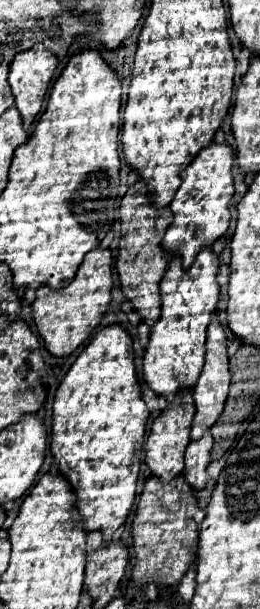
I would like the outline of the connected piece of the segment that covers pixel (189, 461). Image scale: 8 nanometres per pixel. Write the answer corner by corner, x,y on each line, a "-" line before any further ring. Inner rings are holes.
206,434
198,442
190,442
186,448
186,468
184,478
194,492
206,486
206,468
210,464
210,450
212,450
212,434

